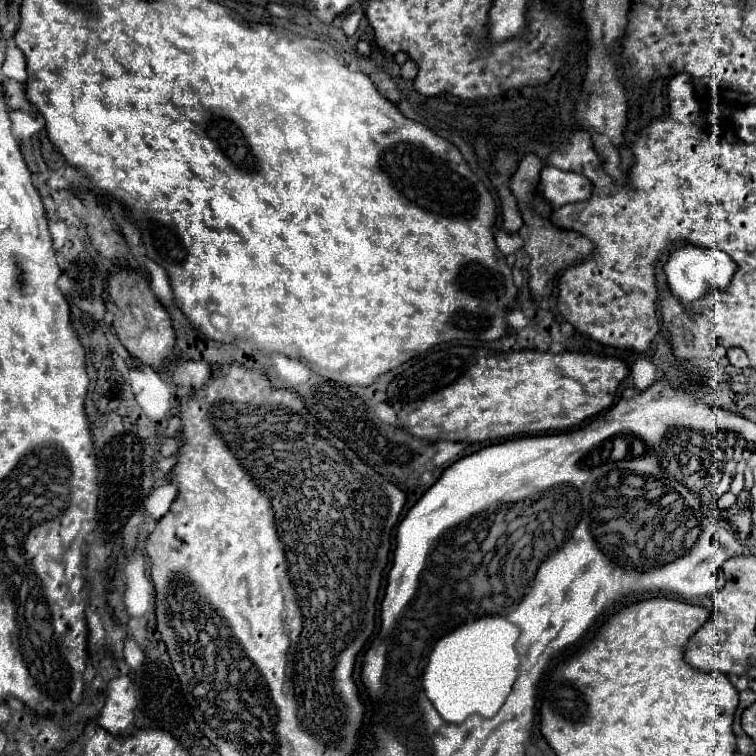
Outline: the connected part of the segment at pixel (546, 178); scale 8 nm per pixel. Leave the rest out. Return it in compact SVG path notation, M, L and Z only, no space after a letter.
M546 166L540 173L540 194L552 206L552 210L556 210L564 204L588 200L592 194L592 184L588 178L576 172Z

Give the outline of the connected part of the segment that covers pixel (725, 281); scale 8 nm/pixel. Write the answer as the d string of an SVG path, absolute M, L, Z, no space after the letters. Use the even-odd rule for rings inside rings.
M684 246L670 254L666 266L664 266L670 292L680 300L682 306L690 308L694 300L704 298L706 294L714 290L726 290L736 274L736 262L728 254L716 248L698 248L698 246Z

